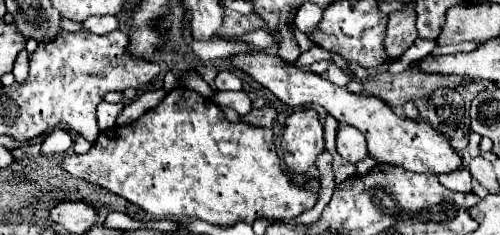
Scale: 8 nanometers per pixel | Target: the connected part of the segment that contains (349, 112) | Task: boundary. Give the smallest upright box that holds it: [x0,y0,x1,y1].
[230,52,462,172]

